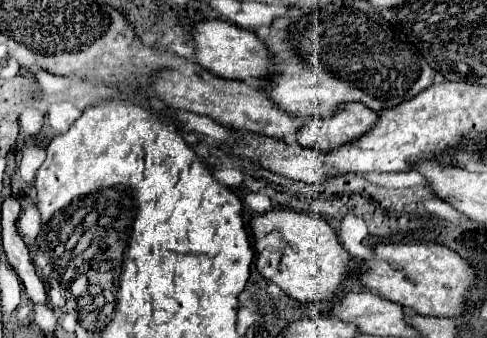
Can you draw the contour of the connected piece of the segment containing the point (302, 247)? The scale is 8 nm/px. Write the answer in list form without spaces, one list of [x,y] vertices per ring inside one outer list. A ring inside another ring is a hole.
[[[270,209],[266,213],[252,215],[250,227],[258,253],[258,273],[276,283],[292,299],[302,303],[326,301],[342,287],[352,257],[338,243],[334,229],[326,221],[288,209]]]

